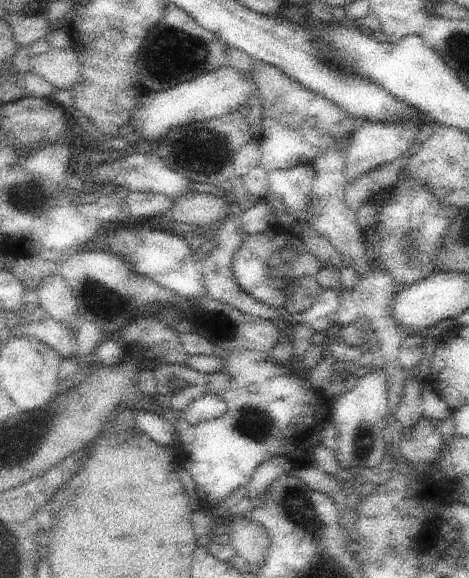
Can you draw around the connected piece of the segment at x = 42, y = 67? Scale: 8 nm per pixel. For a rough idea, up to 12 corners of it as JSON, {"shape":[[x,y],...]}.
{"shape":[[73,46],[30,58],[30,71],[58,90],[84,76]]}

